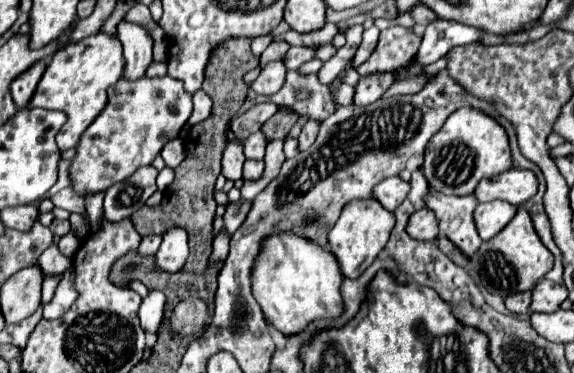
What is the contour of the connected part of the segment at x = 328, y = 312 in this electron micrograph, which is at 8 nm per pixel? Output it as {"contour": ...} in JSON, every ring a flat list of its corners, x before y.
{"contour":[[296,232,270,234,252,268,252,294,262,306,264,316,282,332,296,334,316,318,334,318,342,312,340,298,342,270,330,250]]}

